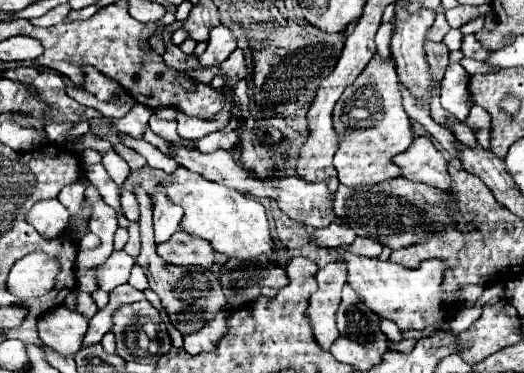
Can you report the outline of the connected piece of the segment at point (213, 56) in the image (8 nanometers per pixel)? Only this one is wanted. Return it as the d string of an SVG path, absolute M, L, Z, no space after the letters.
M217 26L217 28L211 30L207 50L197 60L201 62L201 66L211 68L211 66L217 66L217 64L225 62L235 48L237 46L235 46L235 38L233 38L231 30L225 28L225 26Z

